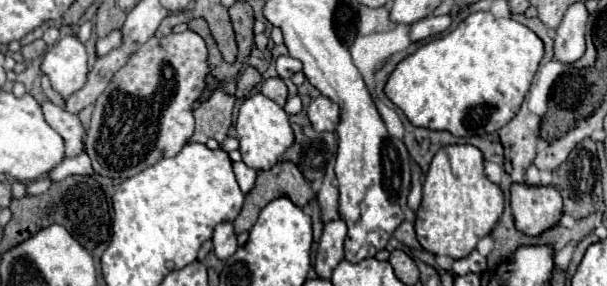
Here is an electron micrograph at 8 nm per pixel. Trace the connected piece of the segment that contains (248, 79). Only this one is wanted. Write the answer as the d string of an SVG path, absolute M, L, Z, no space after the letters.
M248 67L248 69L244 71L244 75L240 75L240 79L238 79L238 83L236 83L236 93L234 93L234 95L236 95L238 99L248 97L250 91L252 91L260 81L262 81L262 75L260 75L256 69Z

